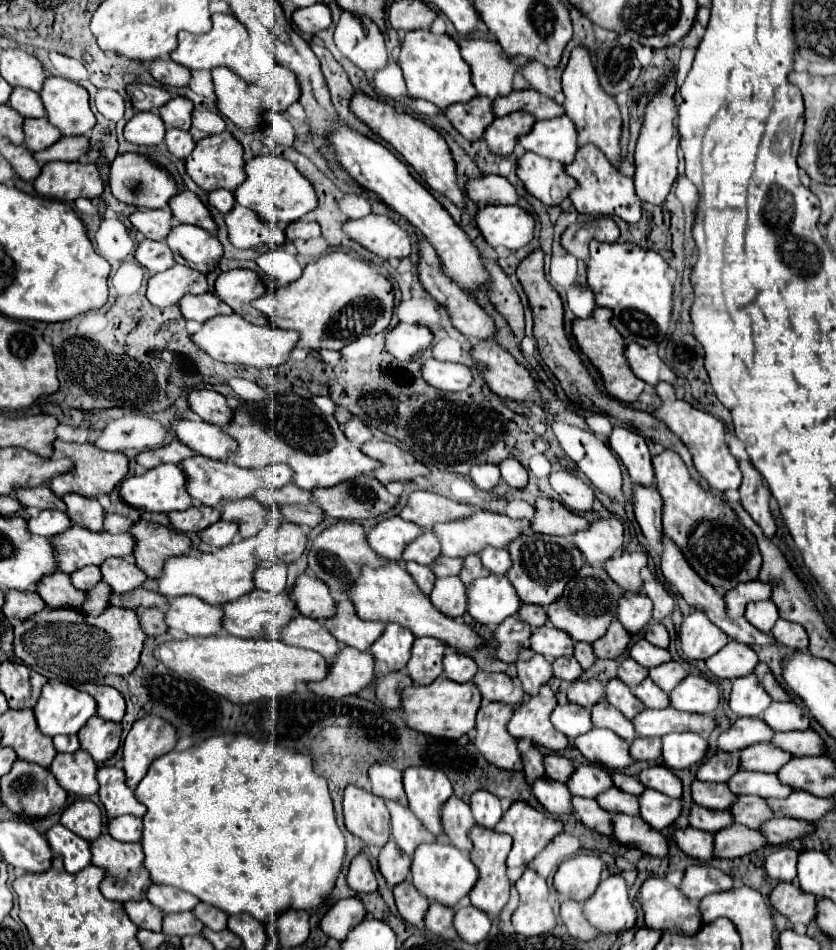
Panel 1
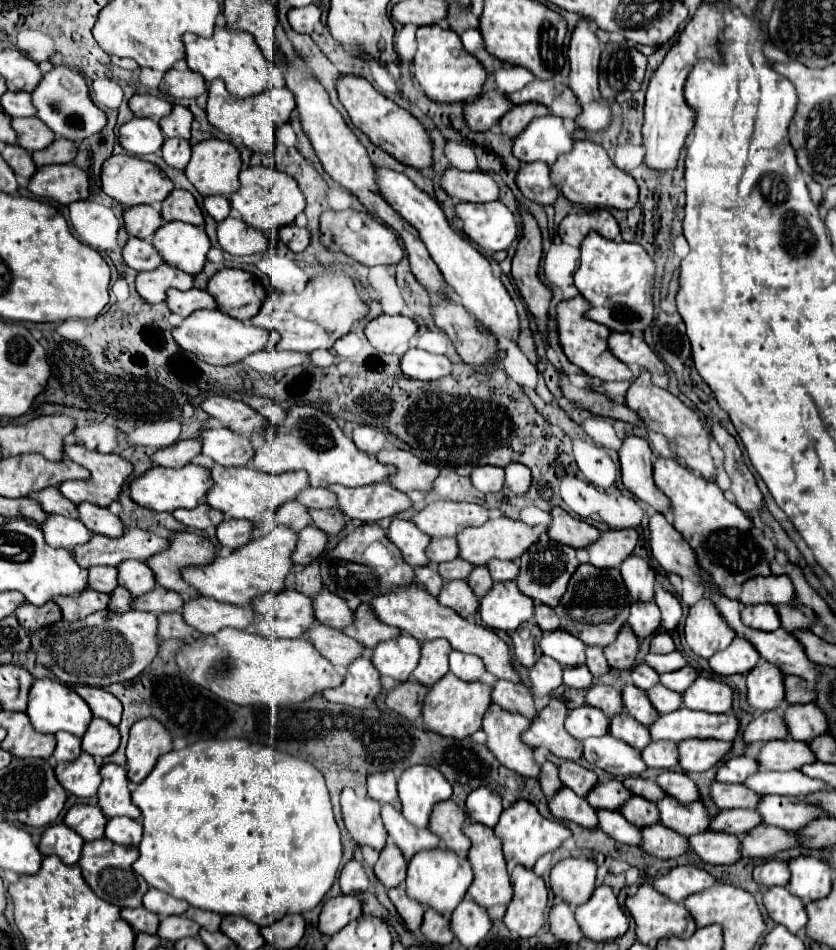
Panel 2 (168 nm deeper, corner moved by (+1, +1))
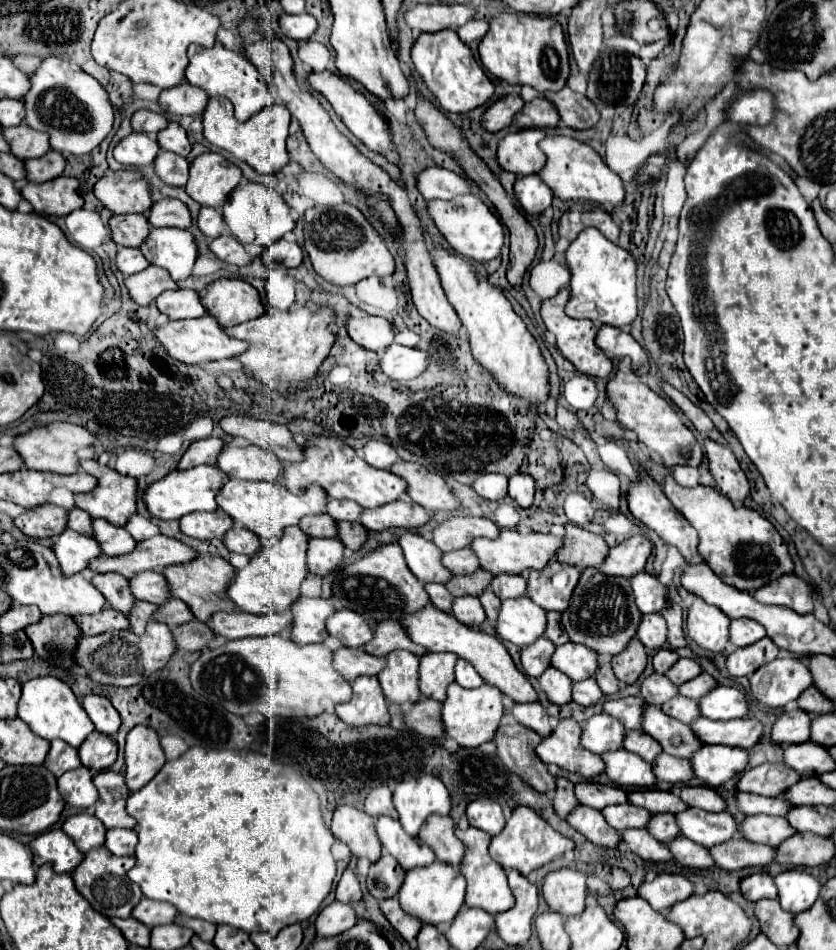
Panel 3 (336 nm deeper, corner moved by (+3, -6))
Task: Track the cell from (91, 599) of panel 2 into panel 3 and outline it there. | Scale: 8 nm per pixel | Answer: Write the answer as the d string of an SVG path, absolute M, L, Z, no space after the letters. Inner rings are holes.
M103 610L101 614L93 614L93 616L81 616L75 618L75 622L79 624L81 632L87 636L95 636L95 634L103 634L107 630L127 630L129 628L129 620L123 614L117 614L117 610Z

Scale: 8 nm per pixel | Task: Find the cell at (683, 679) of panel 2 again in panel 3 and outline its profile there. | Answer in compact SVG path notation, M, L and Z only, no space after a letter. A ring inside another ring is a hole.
M703 672L703 674L699 674L697 678L693 678L693 680L685 682L685 684L681 684L681 686L679 686L679 694L687 696L687 698L691 698L691 700L697 700L697 698L701 700L701 698L703 698L707 692L711 692L715 686L717 686L715 678Z

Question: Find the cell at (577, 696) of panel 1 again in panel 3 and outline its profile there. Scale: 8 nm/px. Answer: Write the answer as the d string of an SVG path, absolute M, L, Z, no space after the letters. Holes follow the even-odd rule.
M629 696L629 698L607 698L603 702L603 712L611 714L613 718L621 720L627 730L641 730L643 726L643 712L645 712L645 700L641 696Z

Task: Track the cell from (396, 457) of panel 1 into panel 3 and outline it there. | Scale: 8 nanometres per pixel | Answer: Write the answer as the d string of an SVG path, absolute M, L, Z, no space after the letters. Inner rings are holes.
M401 460L397 462L397 466L391 468L391 472L407 480L409 484L407 494L411 496L411 500L429 512L437 512L437 510L453 512L461 506L459 500L447 488L447 482L441 476L423 468L421 464Z

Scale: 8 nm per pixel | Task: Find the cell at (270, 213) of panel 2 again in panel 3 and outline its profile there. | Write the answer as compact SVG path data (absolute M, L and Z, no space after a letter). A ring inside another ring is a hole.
M245 182L239 184L229 200L223 206L223 220L229 226L229 232L241 244L257 244L257 246L271 246L275 240L283 238L287 232L295 228L295 220L291 218L291 210L285 200L273 190L263 184Z

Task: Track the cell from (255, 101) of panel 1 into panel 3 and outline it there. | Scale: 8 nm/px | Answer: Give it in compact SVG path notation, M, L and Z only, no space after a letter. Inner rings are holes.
M209 98L209 104L203 112L203 126L205 126L203 134L213 146L247 162L257 172L275 174L289 162L289 154L285 150L285 140L289 136L289 118L291 118L289 110L285 110L285 106L275 104L263 108L247 122L239 122L233 116L233 106L227 98Z

